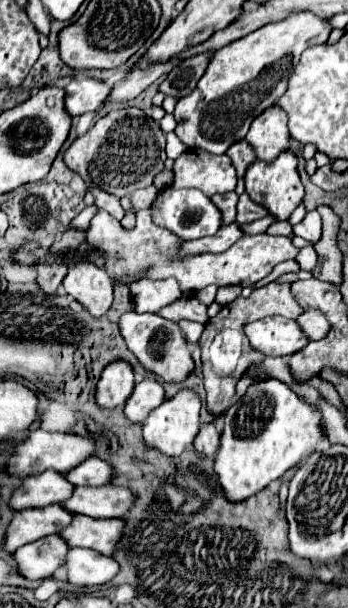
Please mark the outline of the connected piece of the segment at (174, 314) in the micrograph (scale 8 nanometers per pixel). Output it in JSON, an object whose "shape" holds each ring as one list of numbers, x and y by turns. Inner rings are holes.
{"shape":[[196,297,192,299,178,299,176,303,162,307,158,311,160,317,170,319,170,321,180,321,180,319,188,319,188,321,198,321,198,323,206,323,206,305,200,303]]}

